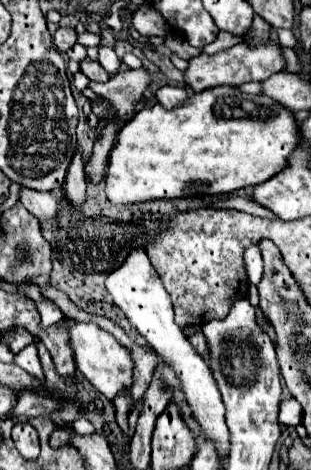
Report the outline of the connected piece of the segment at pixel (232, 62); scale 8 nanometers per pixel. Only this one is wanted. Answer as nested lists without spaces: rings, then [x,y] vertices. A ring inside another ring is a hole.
[[[272,31],[272,43],[268,43],[268,45],[250,49],[246,43],[238,43],[216,55],[196,55],[188,61],[188,67],[184,71],[184,83],[192,91],[198,93],[198,91],[204,91],[204,89],[216,87],[216,85],[242,85],[248,81],[264,81],[272,73],[282,71],[282,67],[284,67],[278,47],[280,47],[280,43],[276,39],[276,33]]]

